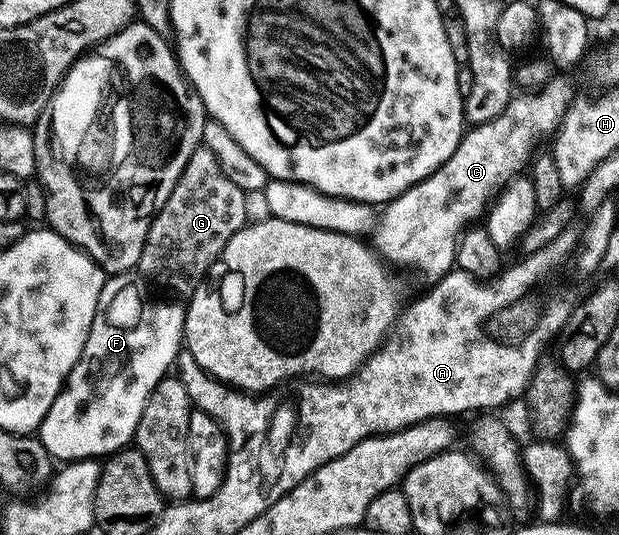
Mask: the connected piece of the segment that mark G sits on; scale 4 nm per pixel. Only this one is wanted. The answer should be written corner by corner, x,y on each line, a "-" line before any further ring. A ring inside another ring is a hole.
204,145
197,147
195,153
191,153
187,165
183,165
183,173
179,181
175,181
171,197
167,197
167,201
153,215
153,224
149,227
147,241
141,254
140,274
146,280
154,279
161,287
170,287
173,291
192,292
204,280
201,278
204,277
205,271
214,270
227,241
231,241
233,234
246,226
246,223
245,192
239,189
239,185
235,185
235,181
231,181
231,177
227,177
227,173
223,173
211,149

